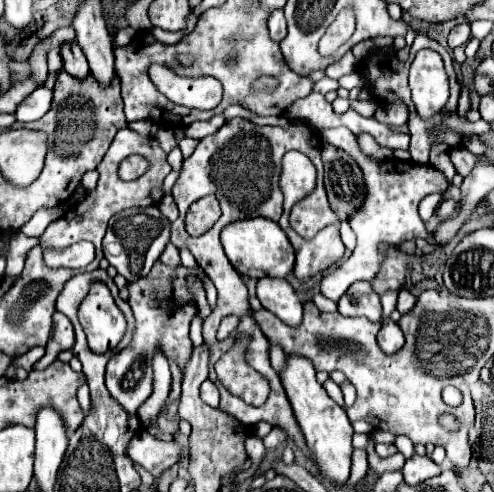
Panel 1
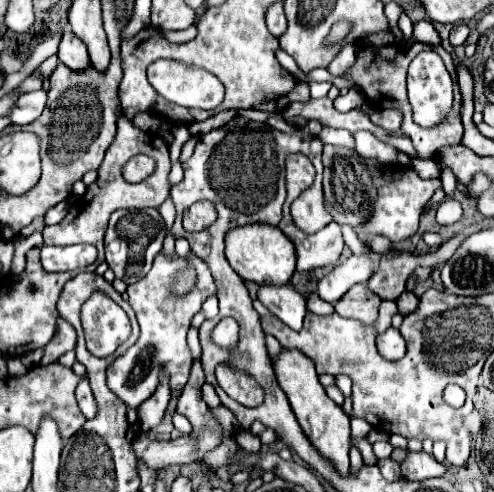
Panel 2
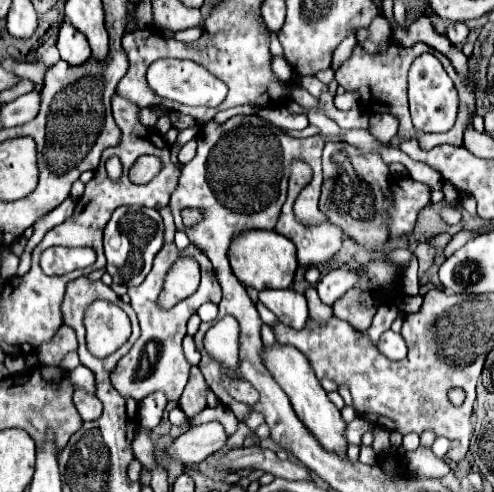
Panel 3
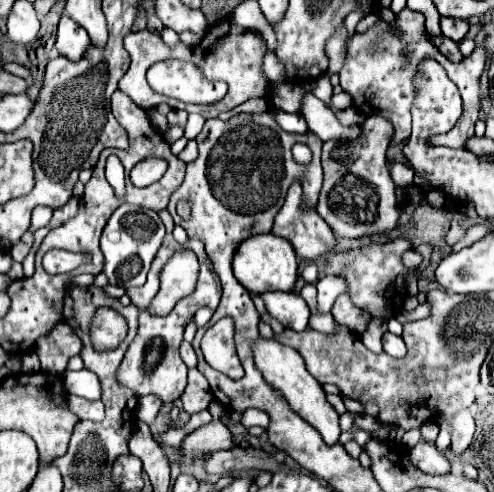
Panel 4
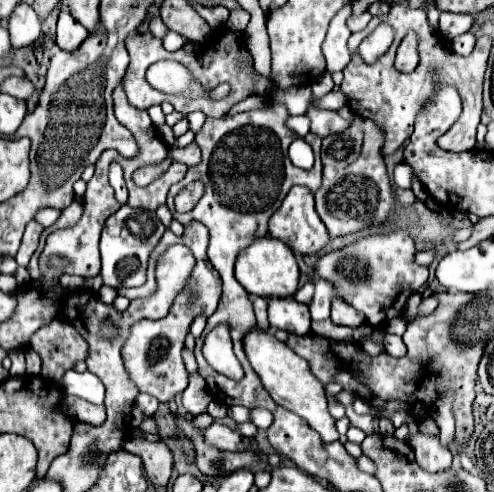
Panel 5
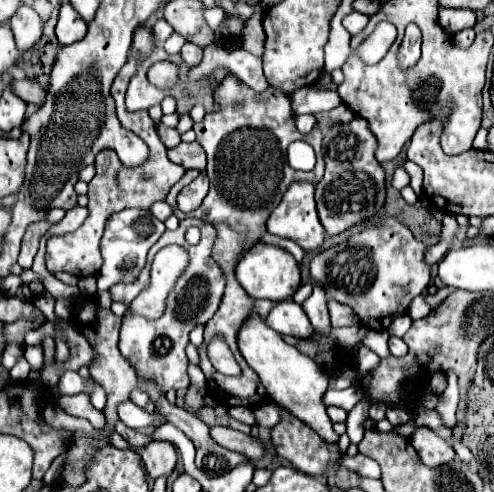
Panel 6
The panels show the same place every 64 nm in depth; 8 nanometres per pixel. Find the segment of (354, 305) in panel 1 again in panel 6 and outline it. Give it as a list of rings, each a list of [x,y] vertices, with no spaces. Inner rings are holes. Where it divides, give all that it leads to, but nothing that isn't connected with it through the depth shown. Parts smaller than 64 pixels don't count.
[[[328,300],[328,310],[330,310],[330,320],[334,328],[342,328],[342,326],[354,326],[358,324],[352,308],[338,304],[336,300]]]

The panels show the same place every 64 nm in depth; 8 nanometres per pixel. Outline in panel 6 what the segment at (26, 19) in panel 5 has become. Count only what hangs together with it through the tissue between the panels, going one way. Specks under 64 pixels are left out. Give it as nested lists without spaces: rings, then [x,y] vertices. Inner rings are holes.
[[[20,6],[10,20],[20,52],[30,50],[42,38],[42,20],[30,6]]]

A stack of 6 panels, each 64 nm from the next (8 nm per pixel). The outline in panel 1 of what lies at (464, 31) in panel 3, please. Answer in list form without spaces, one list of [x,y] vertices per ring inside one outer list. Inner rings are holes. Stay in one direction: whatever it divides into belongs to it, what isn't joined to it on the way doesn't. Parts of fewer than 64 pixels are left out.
[[[456,24],[448,36],[448,44],[452,44],[452,48],[462,46],[470,40],[470,24]]]

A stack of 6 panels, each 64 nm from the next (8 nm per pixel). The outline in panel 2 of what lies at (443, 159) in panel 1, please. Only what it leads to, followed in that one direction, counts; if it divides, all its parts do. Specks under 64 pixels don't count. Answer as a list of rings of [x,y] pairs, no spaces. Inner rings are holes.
[[[442,168],[442,178],[440,180],[442,180],[442,190],[446,192],[446,196],[452,198],[454,190],[456,190],[456,178],[454,178],[454,174],[448,168]]]

